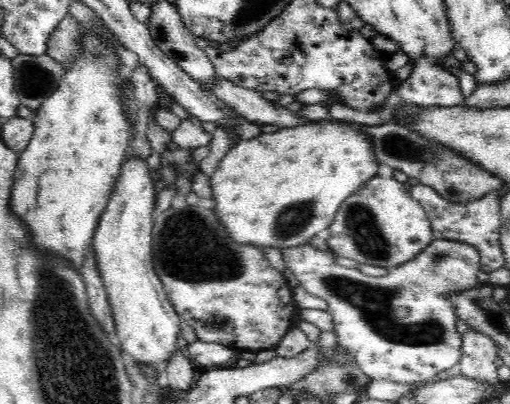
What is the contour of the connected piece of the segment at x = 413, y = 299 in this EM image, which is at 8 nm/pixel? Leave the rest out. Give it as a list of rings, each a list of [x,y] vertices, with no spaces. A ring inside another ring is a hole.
[[[434,239],[414,260],[379,278],[367,276],[356,268],[339,266],[331,250],[324,252],[309,243],[281,251],[286,268],[295,275],[299,284],[307,293],[323,299],[329,305],[328,312],[333,317],[338,344],[347,349],[360,371],[371,380],[417,385],[438,380],[438,374],[443,371],[456,371],[461,362],[462,337],[455,327],[458,316],[449,302],[449,294],[467,292],[469,288],[477,288],[480,283],[477,280],[481,270],[480,253],[475,247],[463,242]]]

